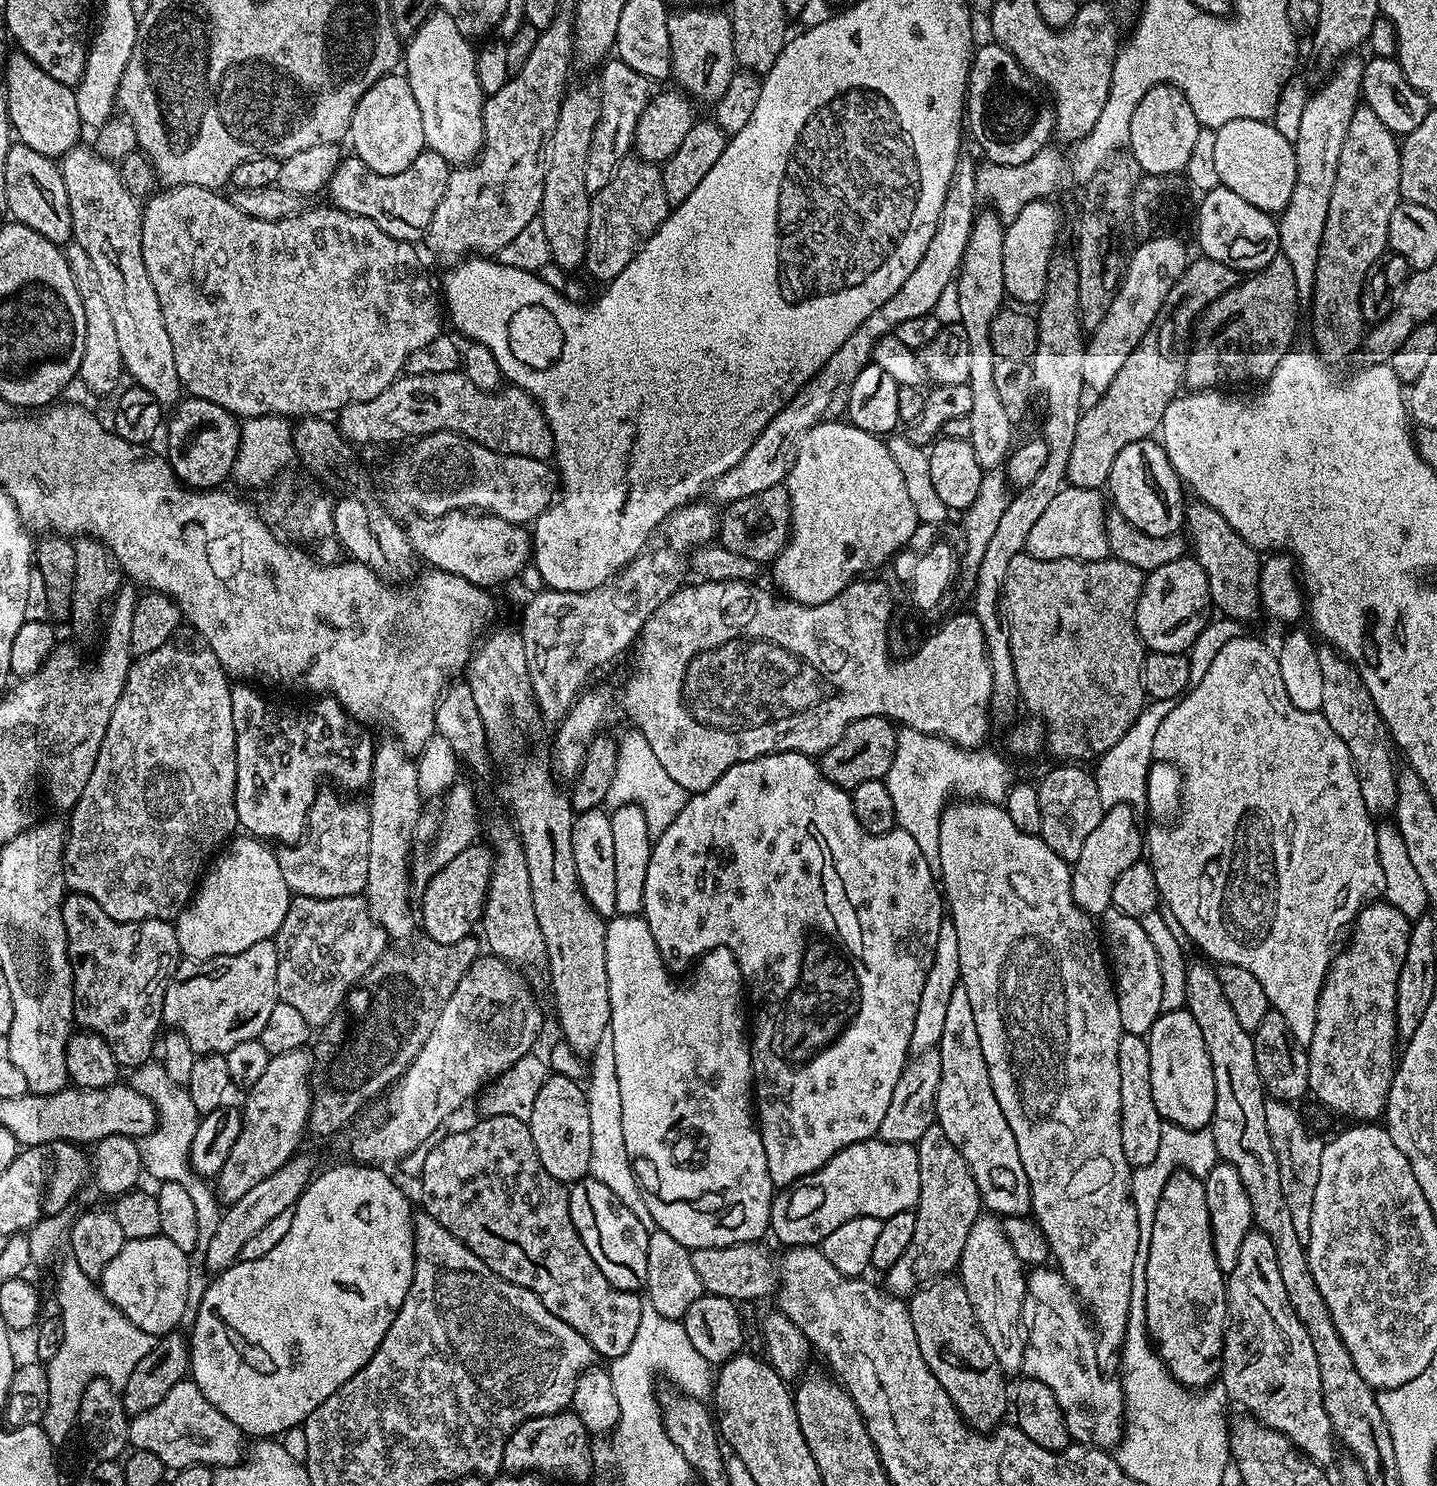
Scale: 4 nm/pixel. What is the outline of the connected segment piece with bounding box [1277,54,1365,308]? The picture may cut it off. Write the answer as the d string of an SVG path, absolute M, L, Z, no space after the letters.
M1350 54L1339 61L1329 75L1330 80L1327 84L1309 97L1302 112L1302 119L1299 121L1297 138L1293 141L1297 181L1287 206L1279 215L1277 224L1280 253L1290 262L1302 308L1309 307L1312 302L1318 254L1321 253L1322 234L1325 233L1330 197L1337 178L1339 155L1354 110L1359 107L1362 100L1364 65L1365 61L1356 57L1356 54Z

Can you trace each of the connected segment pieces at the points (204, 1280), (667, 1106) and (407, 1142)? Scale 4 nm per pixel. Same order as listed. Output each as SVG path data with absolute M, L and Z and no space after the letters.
M151 1060L135 1069L131 1076L132 1078L128 1080L129 1085L150 1100L157 1110L155 1130L150 1135L137 1137L136 1140L140 1165L147 1175L149 1173L156 1179L156 1182L174 1181L185 1187L190 1198L193 1199L194 1210L197 1211L198 1246L190 1253L194 1264L189 1265L187 1278L187 1298L191 1303L197 1304L204 1297L210 1279L206 1267L203 1266L206 1250L209 1249L210 1238L214 1238L223 1216L221 1203L213 1187L203 1177L192 1171L192 1165L189 1162L190 1146L193 1144L194 1134L197 1133L202 1114L194 1106L187 1087L175 1083L165 1070L163 1063Z
M617 914L611 917L605 923L604 937L606 938L606 978L610 990L610 1018L612 1019L610 1027L614 1034L614 1059L618 1065L618 1091L622 1094L622 1134L626 1138L626 1154L632 1160L632 1173L636 1175L636 1185L644 1193L646 1210L650 1210L652 1224L659 1231L670 1234L670 1238L682 1242L682 1246L690 1250L763 1241L764 1232L766 1236L770 1228L774 1185L770 1178L770 1170L766 1166L766 1150L762 1146L758 1120L754 1115L752 1045L750 1028L746 1020L744 1024L746 985L734 954L728 948L710 950L695 961L694 967L687 973L688 980L675 980L672 977L675 975L664 963L662 954L654 942L654 934L650 934L650 926L644 921L643 915Z
M482 954L472 963L470 970L466 970L462 982L458 982L454 994L444 1004L436 1028L430 1030L430 1038L426 1038L412 1065L391 1089L392 1105L388 1108L388 1117L373 1132L353 1138L353 1161L369 1166L395 1165L416 1148L431 1141L441 1131L440 1123L447 1116L454 1115L473 1095L472 1100L484 1088L482 1086L488 1079L491 1081L501 1077L512 1064L536 1048L536 1039L544 1028L544 1012L539 1002L532 997L530 989L512 984L512 973L513 966L493 954Z

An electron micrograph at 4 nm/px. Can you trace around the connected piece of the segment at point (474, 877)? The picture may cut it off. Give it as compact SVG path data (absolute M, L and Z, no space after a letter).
M477 842L462 850L458 858L446 862L446 866L442 866L442 870L438 870L438 874L434 874L434 878L430 878L428 885L422 889L421 896L424 897L418 900L418 920L423 935L434 942L457 944L477 931L491 884L494 852L487 846Z

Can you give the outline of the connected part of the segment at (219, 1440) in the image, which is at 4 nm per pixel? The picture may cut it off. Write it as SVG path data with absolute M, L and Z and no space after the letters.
M190 1378L178 1382L178 1386L174 1386L162 1402L158 1402L158 1406L129 1419L128 1444L137 1452L156 1455L168 1470L199 1464L229 1468L232 1464L239 1464L246 1456L244 1433L230 1422L230 1418L226 1418L226 1414L210 1406L206 1394L202 1394Z

